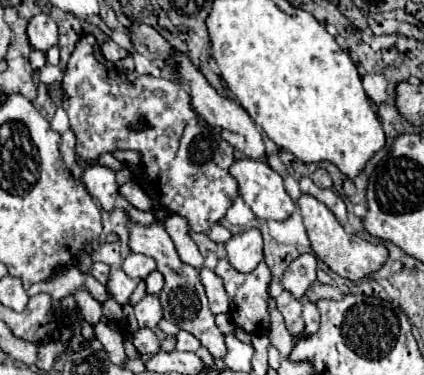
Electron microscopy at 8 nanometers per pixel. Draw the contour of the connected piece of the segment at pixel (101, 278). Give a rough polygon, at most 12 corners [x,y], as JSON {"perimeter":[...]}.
{"perimeter":[[102,262],[92,266],[92,276],[106,284],[110,280],[110,266]]}

